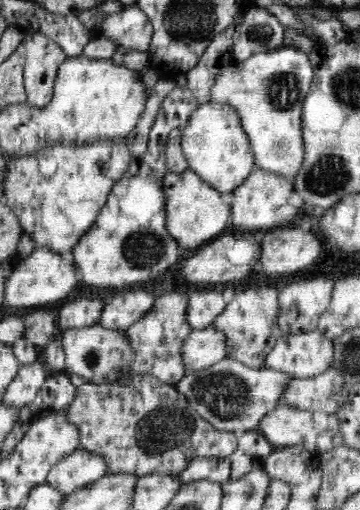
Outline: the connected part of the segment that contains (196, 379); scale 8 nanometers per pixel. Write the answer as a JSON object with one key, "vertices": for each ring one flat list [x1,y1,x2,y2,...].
{"vertices":[[227,356,204,370,189,371,174,387,188,398,200,417,216,429,241,432,257,430,263,415,282,403,279,394,291,378,288,373,263,367,255,369]]}

